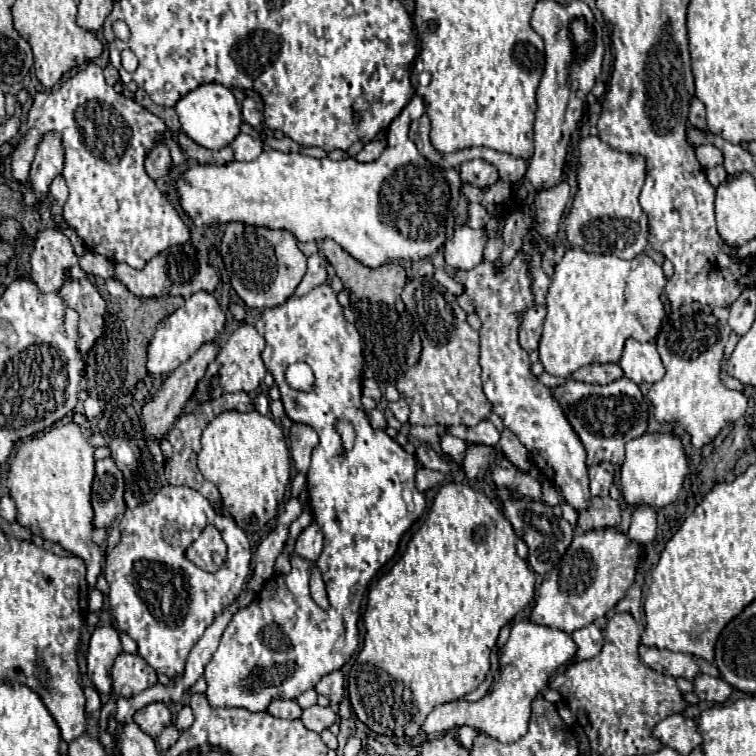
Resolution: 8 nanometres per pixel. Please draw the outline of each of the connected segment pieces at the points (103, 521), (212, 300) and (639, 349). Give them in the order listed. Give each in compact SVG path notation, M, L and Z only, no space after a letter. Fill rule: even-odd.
M112 457L96 461L96 477L92 489L94 527L110 527L126 509L124 477Z
M206 291L194 293L180 309L176 309L170 317L166 317L158 325L154 339L148 347L148 373L158 377L174 371L180 363L184 363L190 355L194 355L204 343L216 341L224 331L224 325L226 325L226 313L216 301L216 297Z
M626 339L620 367L628 379L634 383L656 383L664 377L664 365L654 343L640 343L636 339Z

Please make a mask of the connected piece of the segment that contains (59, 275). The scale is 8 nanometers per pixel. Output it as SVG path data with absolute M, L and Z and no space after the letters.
M44 229L36 237L32 251L32 281L40 291L58 291L66 281L86 279L86 271L80 267L72 243L66 235L56 229Z

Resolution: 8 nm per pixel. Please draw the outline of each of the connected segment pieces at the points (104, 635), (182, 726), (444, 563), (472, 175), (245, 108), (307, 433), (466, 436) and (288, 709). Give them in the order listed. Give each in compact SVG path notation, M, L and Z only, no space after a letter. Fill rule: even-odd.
M96 627L90 637L86 659L88 659L88 679L94 683L100 695L108 697L112 691L110 669L114 665L114 659L120 653L122 653L122 645L120 645L116 629L114 627Z
M182 707L182 711L180 711L178 717L176 717L176 729L178 729L180 733L184 733L184 731L192 725L192 721L194 721L194 717L192 717L190 707Z
M462 483L442 485L438 495L434 497L428 519L412 535L408 547L406 547L406 553L396 561L396 565L390 569L390 573L386 573L384 577L378 579L378 583L368 593L368 605L366 605L366 613L364 613L364 627L366 627L364 647L358 653L358 659L354 661L354 665L350 669L350 675L348 675L348 695L350 695L350 703L352 703L358 719L364 725L368 725L370 731L374 731L378 735L398 737L398 739L400 737L402 739L412 739L420 733L420 727L422 727L424 719L428 717L428 713L434 707L438 707L442 703L448 703L448 701L456 701L462 695L474 691L486 679L486 675L490 671L490 655L492 655L492 649L496 645L500 629L506 623L510 623L514 619L514 615L518 611L522 611L534 599L534 579L536 579L536 573L516 553L516 535L514 535L514 529L512 529L510 521L504 517L502 509L496 503L492 503L484 493L474 491L468 485L462 485Z
M482 159L466 161L460 165L458 171L460 171L460 177L464 183L472 183L476 187L490 187L492 183L496 183L500 179L496 169Z
M246 97L246 99L242 101L242 119L244 119L248 125L252 125L254 129L262 125L262 111L264 111L264 107L262 107L260 101L256 101L256 99L252 99L252 97Z
M294 423L290 429L290 449L292 449L292 459L294 467L300 473L306 473L310 467L310 453L318 445L318 435L312 427L304 423Z
M486 419L480 421L476 427L466 429L466 427L444 427L444 435L456 435L468 443L482 443L482 445L496 445L500 439L498 429Z
M276 699L268 707L268 713L274 717L282 717L282 719L300 719L302 717L302 709L294 699Z

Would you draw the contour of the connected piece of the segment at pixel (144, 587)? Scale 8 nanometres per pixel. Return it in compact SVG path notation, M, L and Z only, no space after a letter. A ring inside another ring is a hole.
M164 485L152 501L142 503L134 509L126 509L118 527L122 531L122 539L106 555L103 571L108 581L107 600L110 603L110 613L116 619L116 625L138 643L138 655L144 657L146 661L150 659L150 667L154 667L156 673L164 673L166 677L176 679L184 673L186 655L190 653L192 645L202 637L204 629L212 623L216 613L220 613L226 603L232 603L236 595L246 587L248 575L252 571L250 541L246 533L232 521L232 517L214 513L212 505L198 491L176 485ZM208 523L214 523L218 527L228 547L226 561L216 573L202 571L186 557L186 549L192 545L196 537L200 537L202 529Z

